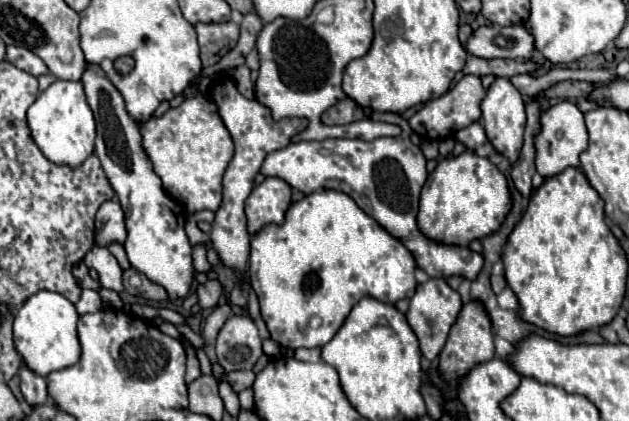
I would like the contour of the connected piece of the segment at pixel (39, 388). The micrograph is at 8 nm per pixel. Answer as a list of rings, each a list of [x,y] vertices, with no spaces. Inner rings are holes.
[[[25,363],[21,365],[19,377],[21,377],[21,393],[29,405],[39,405],[39,403],[49,401],[47,381],[43,377],[39,377],[37,373],[33,373]]]

